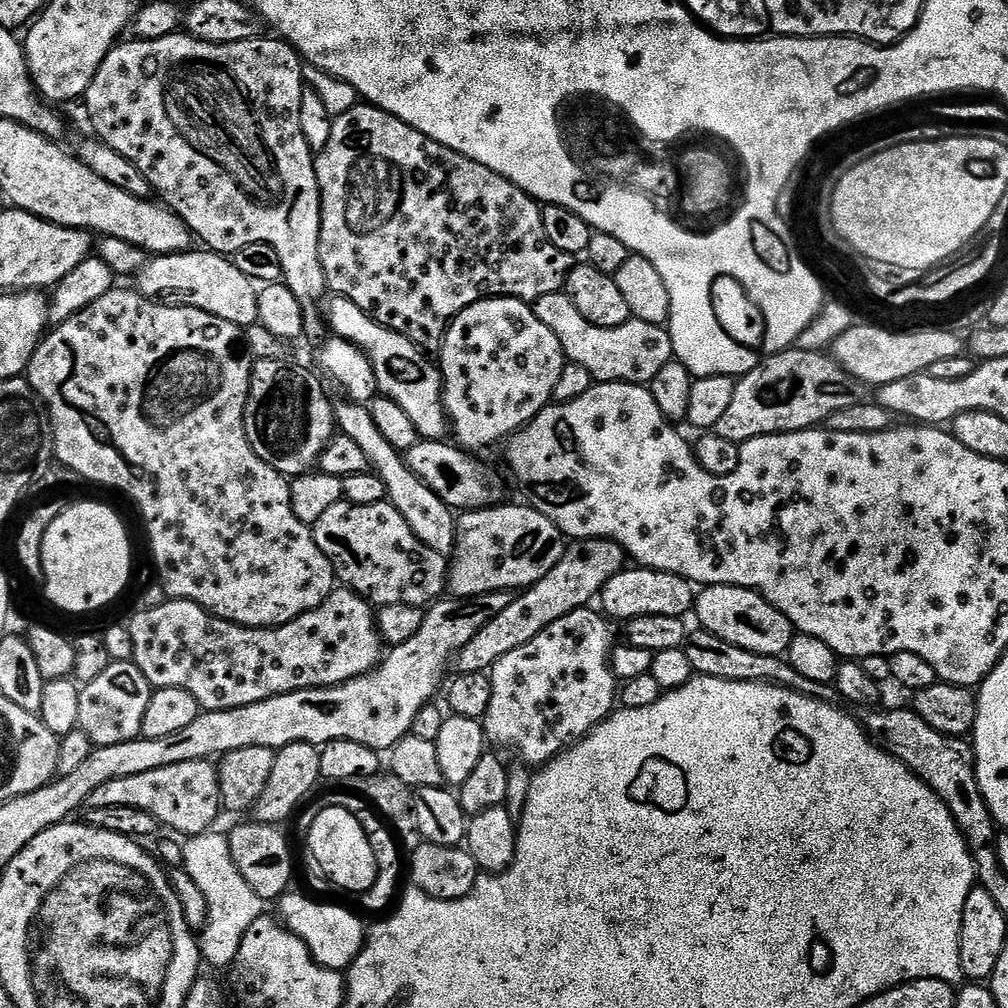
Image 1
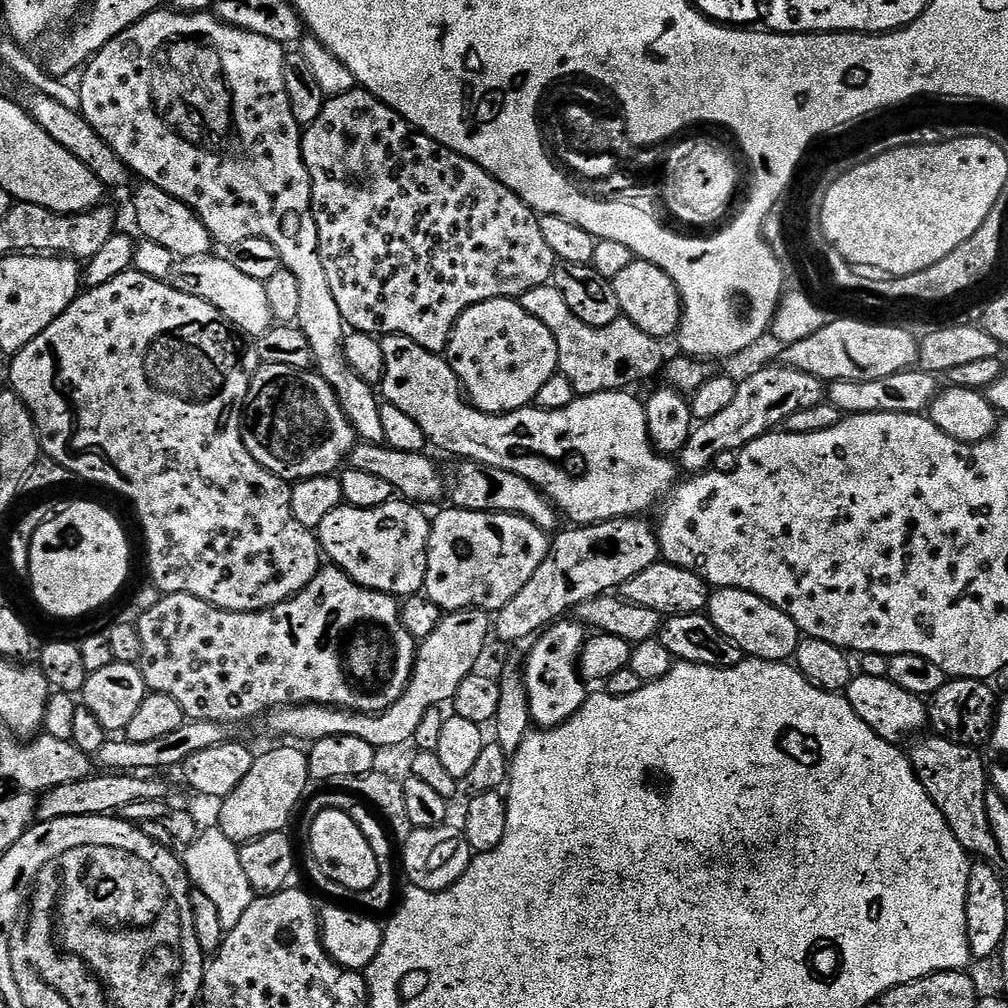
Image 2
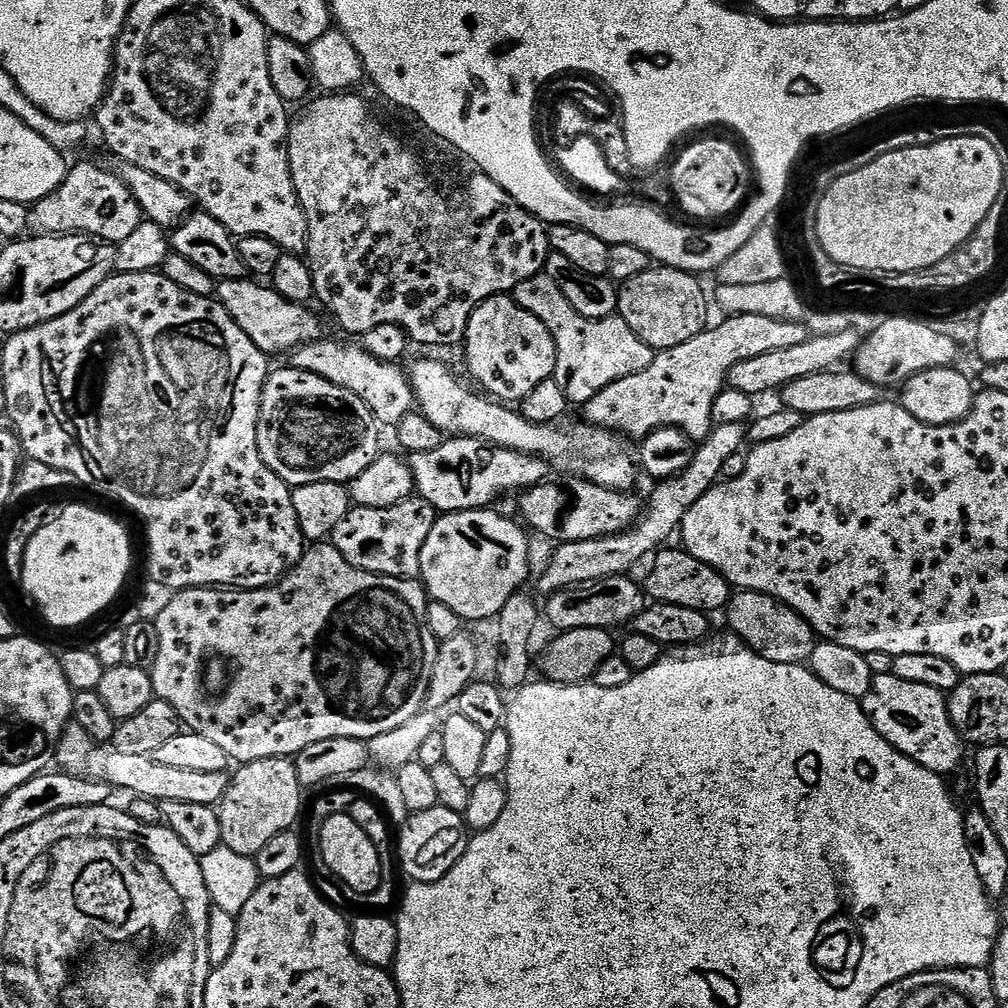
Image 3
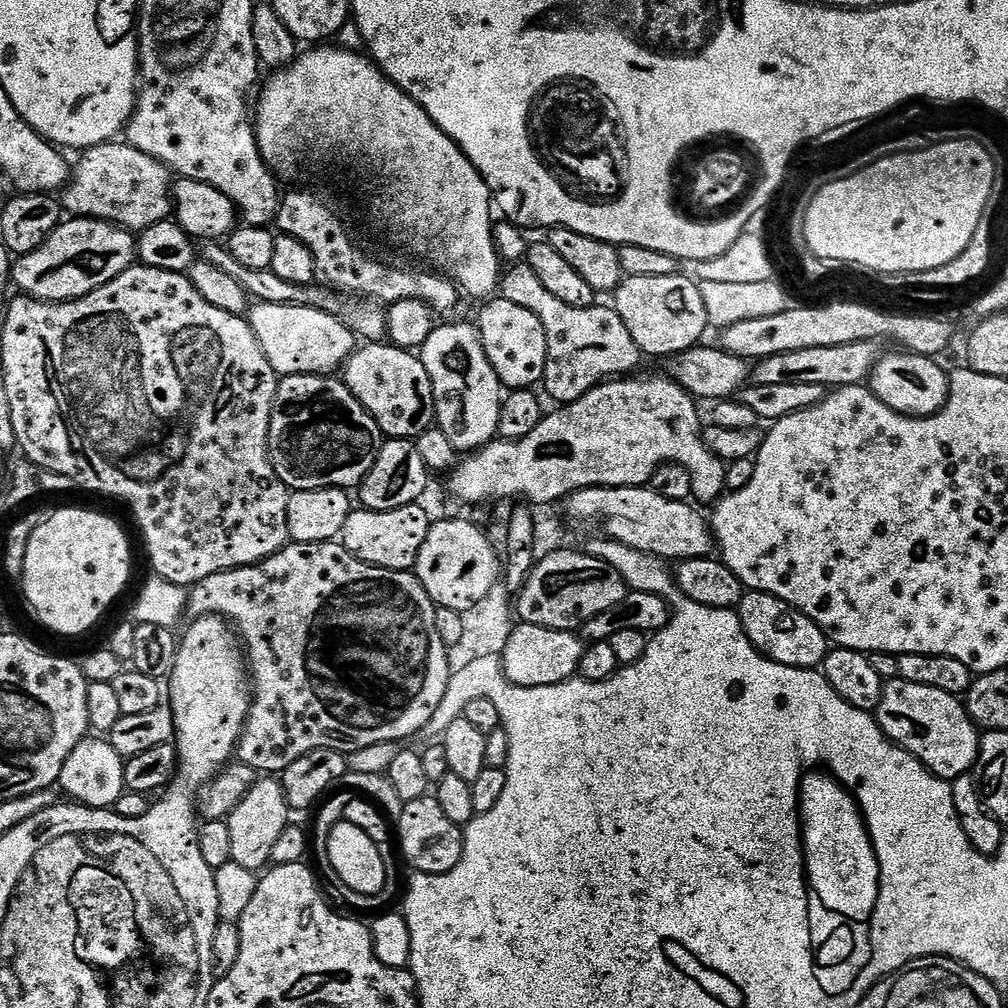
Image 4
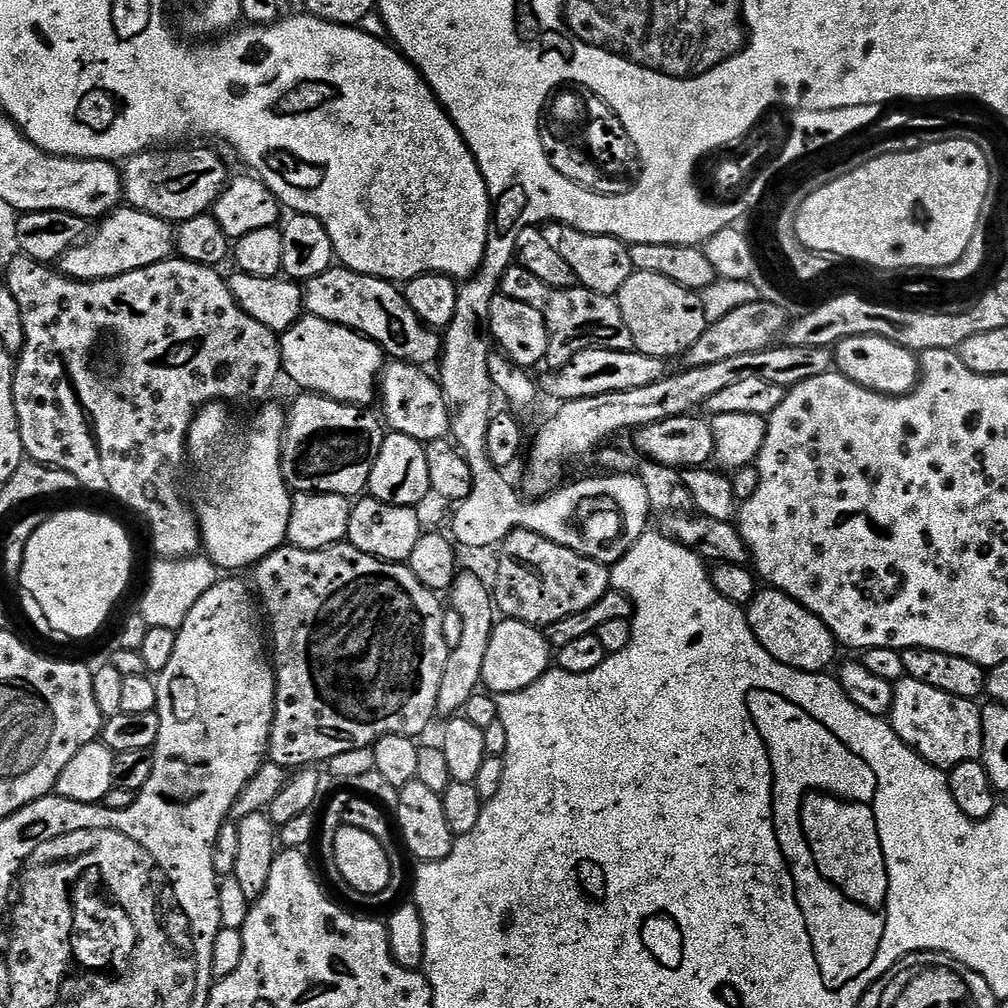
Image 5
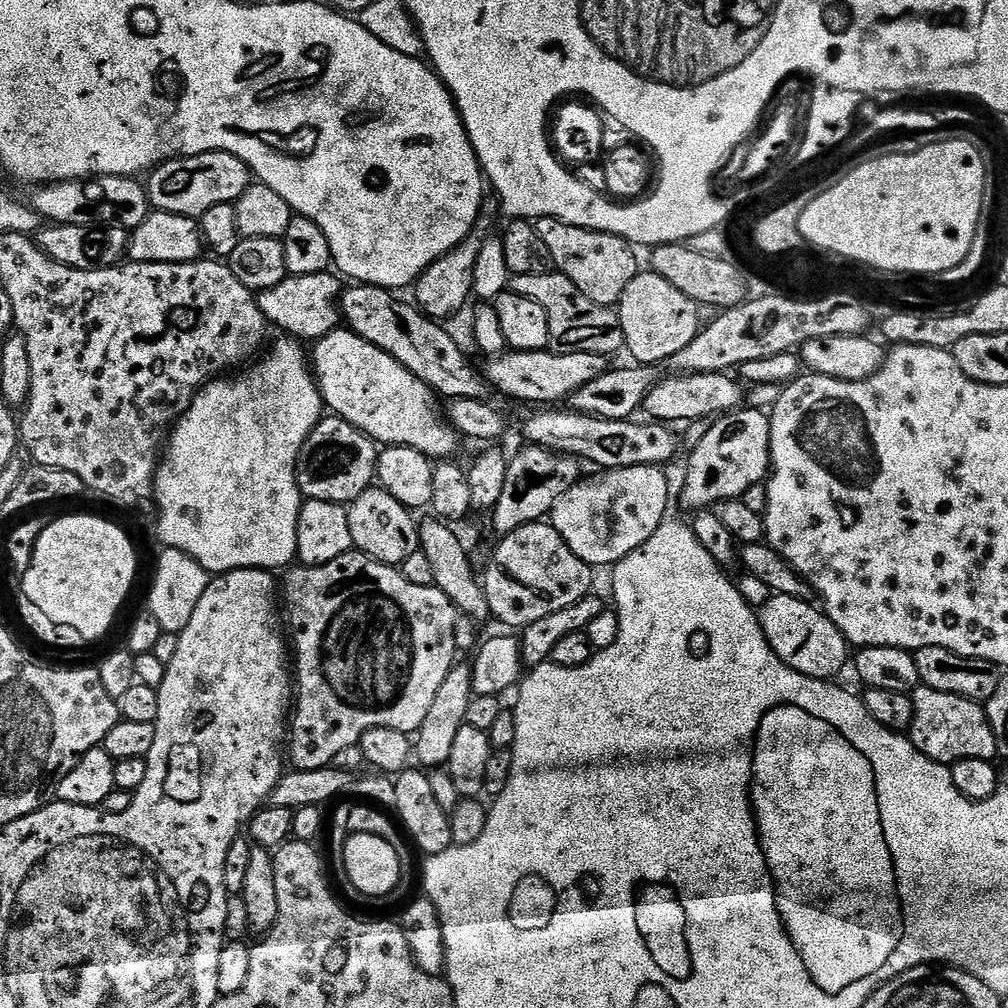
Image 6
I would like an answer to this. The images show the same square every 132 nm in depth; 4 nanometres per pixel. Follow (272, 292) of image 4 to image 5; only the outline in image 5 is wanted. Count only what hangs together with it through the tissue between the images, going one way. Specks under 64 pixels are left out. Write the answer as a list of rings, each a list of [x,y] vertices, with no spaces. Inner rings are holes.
[[[343,266],[327,268],[322,274],[303,281],[304,312],[326,322],[360,332],[373,340],[393,361],[432,366],[439,361],[442,336],[424,324],[406,302],[403,291],[393,281],[358,274]]]

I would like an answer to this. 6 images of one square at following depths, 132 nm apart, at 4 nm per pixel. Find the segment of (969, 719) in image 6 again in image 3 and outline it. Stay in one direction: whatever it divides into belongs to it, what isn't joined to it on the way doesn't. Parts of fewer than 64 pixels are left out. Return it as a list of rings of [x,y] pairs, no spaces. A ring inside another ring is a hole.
[[[873,676],[870,690],[862,701],[864,713],[872,721],[872,729],[892,748],[909,756],[926,770],[936,773],[937,776],[947,777],[947,772],[952,772],[964,760],[966,745],[960,735],[954,730],[948,714],[948,701],[945,693],[934,690],[934,686],[921,686],[918,682],[906,682],[897,676]]]

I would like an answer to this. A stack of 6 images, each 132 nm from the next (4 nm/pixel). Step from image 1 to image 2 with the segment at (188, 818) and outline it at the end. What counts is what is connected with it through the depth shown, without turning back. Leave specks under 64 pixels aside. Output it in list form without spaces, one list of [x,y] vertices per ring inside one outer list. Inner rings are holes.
[[[93,774],[79,780],[70,782],[66,786],[58,786],[43,793],[36,805],[36,820],[53,820],[54,818],[78,818],[79,816],[106,816],[116,814],[130,802],[144,800],[164,800],[168,788],[160,780],[144,780],[140,774]]]

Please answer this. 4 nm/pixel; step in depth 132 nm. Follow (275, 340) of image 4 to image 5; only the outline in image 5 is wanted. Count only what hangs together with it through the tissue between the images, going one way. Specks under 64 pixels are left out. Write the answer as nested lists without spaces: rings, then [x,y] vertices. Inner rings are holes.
[[[301,315],[294,326],[280,337],[280,367],[285,377],[289,376],[294,383],[308,394],[325,396],[343,404],[357,406],[372,406],[378,400],[378,381],[383,373],[386,363],[386,353],[370,338],[360,332],[351,332],[348,328],[338,326],[334,322],[326,322],[317,316]]]

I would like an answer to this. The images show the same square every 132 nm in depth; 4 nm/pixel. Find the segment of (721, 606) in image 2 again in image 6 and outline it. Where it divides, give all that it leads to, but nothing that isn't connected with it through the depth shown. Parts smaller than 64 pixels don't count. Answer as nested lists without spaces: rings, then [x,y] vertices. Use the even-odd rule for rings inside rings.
[[[773,594],[766,602],[766,606],[759,608],[758,615],[762,630],[766,634],[766,642],[774,650],[774,654],[778,654],[778,658],[782,658],[782,662],[786,662],[786,666],[798,670],[798,674],[806,674],[810,678],[819,680],[832,680],[843,670],[847,660],[849,663],[850,645],[847,638],[840,633],[838,626],[834,626],[834,622],[815,603]]]

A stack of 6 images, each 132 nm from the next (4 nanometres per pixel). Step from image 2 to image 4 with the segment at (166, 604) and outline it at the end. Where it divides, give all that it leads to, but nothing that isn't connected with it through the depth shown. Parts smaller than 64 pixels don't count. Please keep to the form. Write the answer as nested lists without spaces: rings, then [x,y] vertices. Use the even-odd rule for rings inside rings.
[[[290,542],[278,554],[266,558],[261,564],[251,564],[245,568],[226,570],[218,574],[210,574],[210,578],[202,578],[202,582],[192,585],[188,592],[186,612],[189,617],[222,616],[238,629],[239,639],[246,649],[246,660],[250,665],[250,680],[254,685],[252,705],[244,723],[244,732],[236,745],[235,755],[239,763],[250,766],[257,774],[282,774],[290,762],[298,762],[302,754],[310,754],[310,750],[329,748],[349,754],[365,750],[378,743],[401,742],[415,732],[424,732],[434,716],[443,695],[450,691],[450,673],[447,666],[448,649],[442,638],[438,638],[436,625],[437,605],[426,594],[415,571],[395,572],[385,568],[372,568],[362,562],[354,554],[344,549],[343,543],[297,544]]]

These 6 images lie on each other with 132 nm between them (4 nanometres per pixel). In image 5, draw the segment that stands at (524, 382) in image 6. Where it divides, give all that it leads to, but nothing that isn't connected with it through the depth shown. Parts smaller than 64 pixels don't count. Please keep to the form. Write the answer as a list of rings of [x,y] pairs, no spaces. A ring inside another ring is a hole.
[[[582,350],[582,354],[574,354],[574,358],[570,358],[566,367],[549,371],[544,384],[542,380],[542,388],[547,395],[549,392],[556,402],[590,398],[622,390],[642,390],[642,386],[650,386],[663,379],[666,375],[664,364],[665,361],[661,357],[635,350]]]

